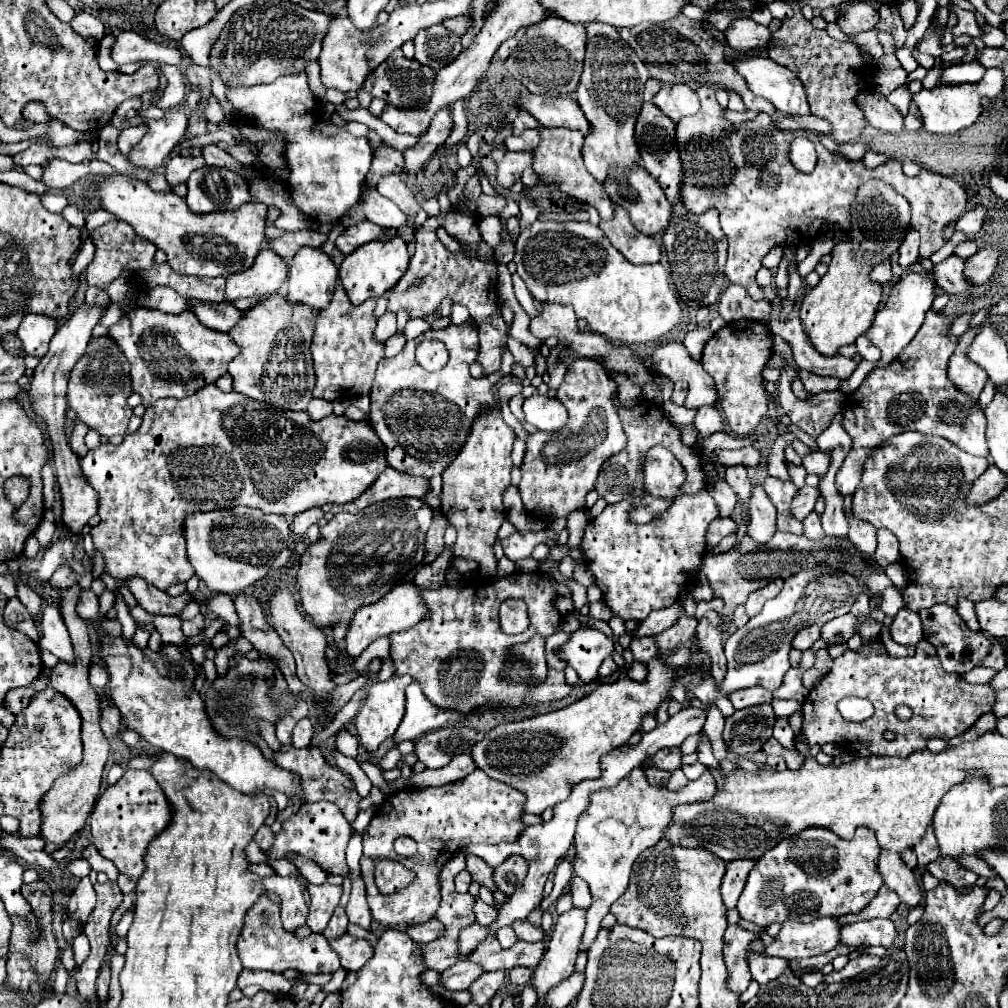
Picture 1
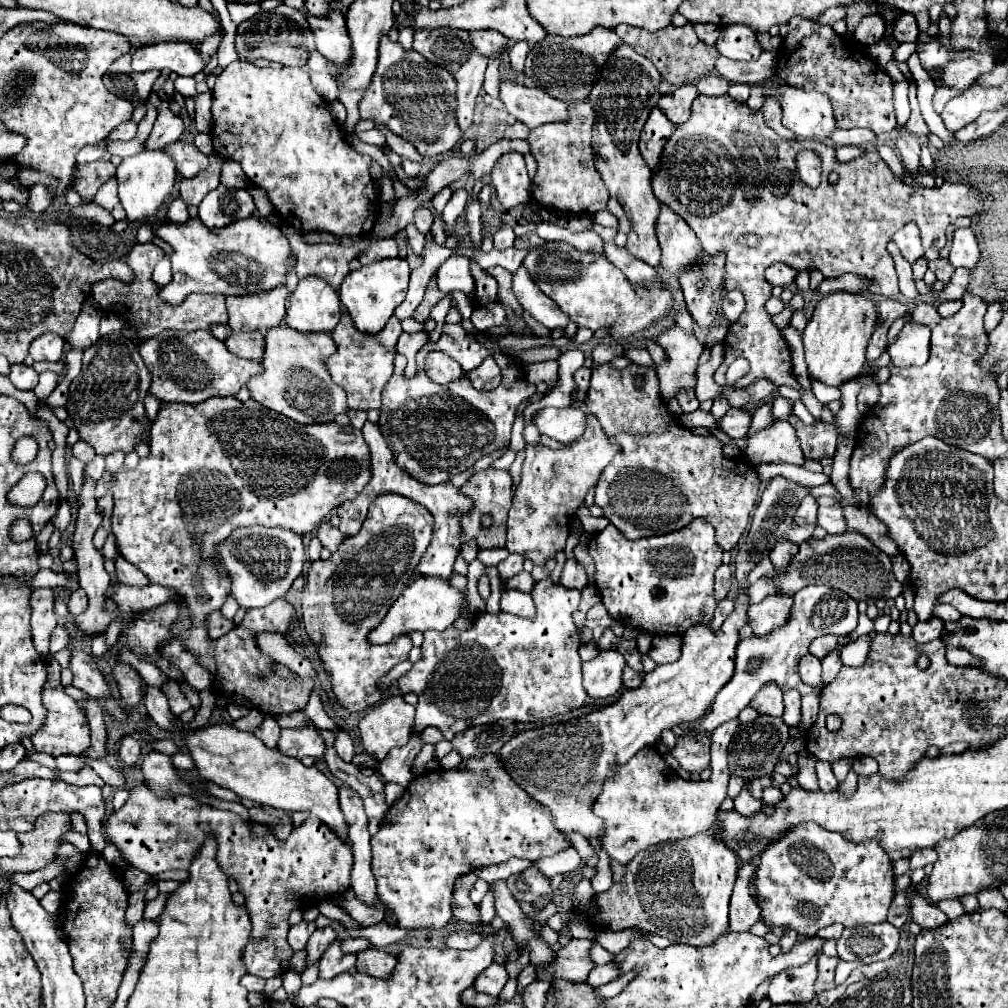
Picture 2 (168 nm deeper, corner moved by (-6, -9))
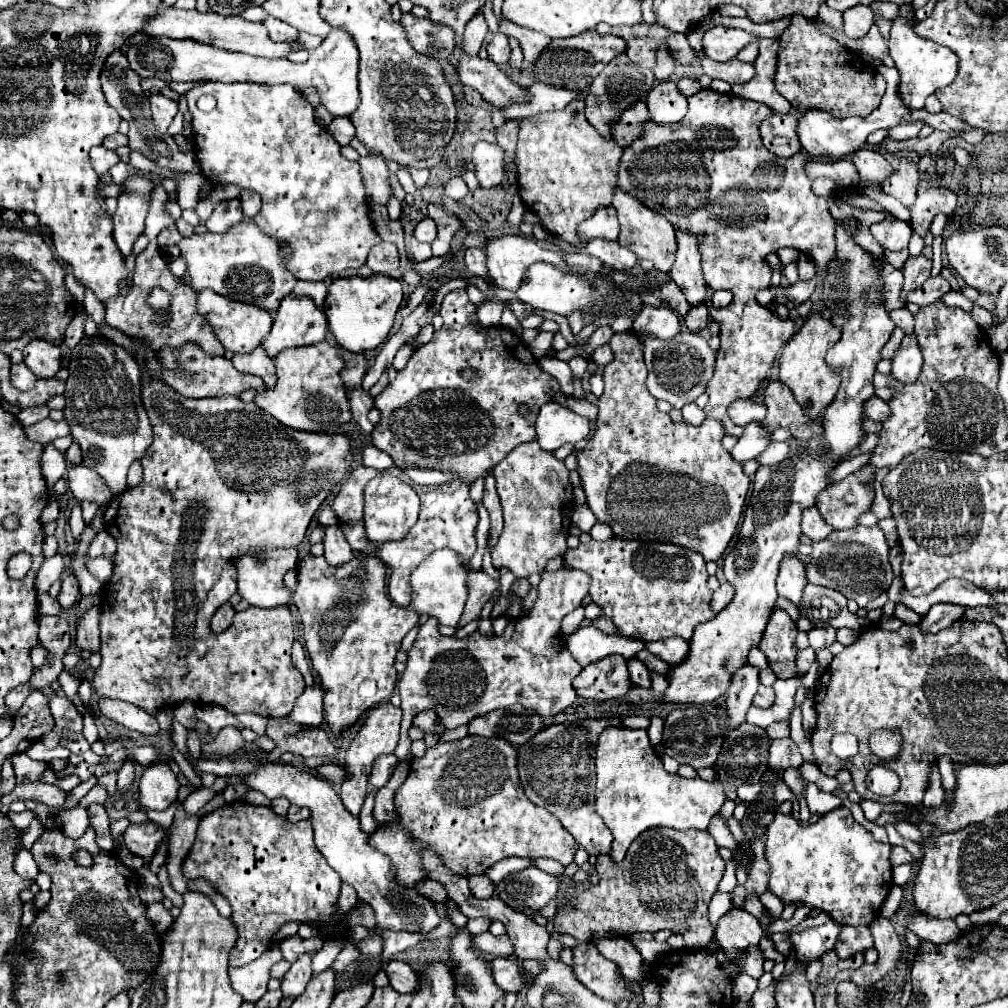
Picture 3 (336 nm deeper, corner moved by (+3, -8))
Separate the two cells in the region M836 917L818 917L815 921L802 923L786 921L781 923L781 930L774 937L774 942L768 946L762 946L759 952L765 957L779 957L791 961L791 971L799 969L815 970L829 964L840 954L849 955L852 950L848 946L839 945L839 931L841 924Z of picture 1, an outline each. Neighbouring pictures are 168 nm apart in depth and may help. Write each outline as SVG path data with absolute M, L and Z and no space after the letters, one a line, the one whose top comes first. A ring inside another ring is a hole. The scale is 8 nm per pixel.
M818 917L808 923L783 922L774 942L766 947L762 946L759 952L765 957L779 957L789 961L828 953L839 946L841 924L836 919Z
M839 945L836 946L833 950L828 951L822 955L811 956L811 958L804 959L795 959L791 961L791 971L795 972L799 969L805 970L815 970L824 967L826 964L829 964L840 954L849 955L852 952L851 949L848 949L848 946Z

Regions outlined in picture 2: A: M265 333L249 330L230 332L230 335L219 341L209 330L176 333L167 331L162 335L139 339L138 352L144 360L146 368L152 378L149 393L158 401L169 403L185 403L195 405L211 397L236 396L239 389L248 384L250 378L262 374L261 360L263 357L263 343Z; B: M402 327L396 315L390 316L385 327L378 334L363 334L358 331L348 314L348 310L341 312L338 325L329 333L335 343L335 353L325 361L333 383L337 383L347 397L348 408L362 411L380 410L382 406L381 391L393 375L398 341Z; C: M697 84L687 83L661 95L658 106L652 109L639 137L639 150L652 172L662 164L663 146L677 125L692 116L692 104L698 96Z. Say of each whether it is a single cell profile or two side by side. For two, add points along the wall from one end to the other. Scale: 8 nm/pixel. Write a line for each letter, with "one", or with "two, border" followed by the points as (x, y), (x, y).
A: two, border (223, 342), (235, 354), (260, 362)
B: one
C: two, border (656, 106), (666, 116), (676, 125)

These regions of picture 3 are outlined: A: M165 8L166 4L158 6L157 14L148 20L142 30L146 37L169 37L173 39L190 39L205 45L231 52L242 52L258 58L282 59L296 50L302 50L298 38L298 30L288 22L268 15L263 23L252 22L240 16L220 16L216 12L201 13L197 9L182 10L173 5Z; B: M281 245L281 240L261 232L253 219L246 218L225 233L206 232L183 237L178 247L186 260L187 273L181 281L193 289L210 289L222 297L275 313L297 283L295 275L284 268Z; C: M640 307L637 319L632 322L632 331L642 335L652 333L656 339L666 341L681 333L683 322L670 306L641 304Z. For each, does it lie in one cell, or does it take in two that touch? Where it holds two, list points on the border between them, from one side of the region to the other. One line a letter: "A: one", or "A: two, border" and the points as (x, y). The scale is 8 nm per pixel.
A: two, border (262, 23), (268, 34), (275, 41), (295, 40)
B: one
C: one

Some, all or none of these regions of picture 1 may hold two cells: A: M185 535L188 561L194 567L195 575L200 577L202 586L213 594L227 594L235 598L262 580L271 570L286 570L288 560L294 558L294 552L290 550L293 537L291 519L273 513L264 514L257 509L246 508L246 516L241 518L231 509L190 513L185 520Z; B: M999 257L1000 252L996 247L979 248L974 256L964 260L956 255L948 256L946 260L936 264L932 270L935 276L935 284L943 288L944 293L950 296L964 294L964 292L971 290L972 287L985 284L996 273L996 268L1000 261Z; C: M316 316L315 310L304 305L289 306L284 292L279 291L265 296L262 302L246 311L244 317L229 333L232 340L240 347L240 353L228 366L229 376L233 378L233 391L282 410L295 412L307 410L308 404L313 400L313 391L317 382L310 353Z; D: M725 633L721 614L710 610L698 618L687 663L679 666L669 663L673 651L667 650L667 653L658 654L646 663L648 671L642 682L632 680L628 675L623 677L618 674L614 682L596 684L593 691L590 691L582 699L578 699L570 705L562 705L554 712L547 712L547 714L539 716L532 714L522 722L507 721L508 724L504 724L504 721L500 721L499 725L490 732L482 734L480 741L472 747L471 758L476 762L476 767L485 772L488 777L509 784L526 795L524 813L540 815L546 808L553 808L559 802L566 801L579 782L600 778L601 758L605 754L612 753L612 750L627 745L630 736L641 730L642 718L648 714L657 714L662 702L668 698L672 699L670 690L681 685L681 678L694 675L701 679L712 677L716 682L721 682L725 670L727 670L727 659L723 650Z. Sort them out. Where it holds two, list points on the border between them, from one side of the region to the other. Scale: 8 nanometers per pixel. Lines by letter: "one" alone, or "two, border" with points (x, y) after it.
A: one
B: two, border (964, 260), (963, 275), (972, 286)
C: one
D: two, border (696, 634), (699, 648), (709, 656), (711, 676)

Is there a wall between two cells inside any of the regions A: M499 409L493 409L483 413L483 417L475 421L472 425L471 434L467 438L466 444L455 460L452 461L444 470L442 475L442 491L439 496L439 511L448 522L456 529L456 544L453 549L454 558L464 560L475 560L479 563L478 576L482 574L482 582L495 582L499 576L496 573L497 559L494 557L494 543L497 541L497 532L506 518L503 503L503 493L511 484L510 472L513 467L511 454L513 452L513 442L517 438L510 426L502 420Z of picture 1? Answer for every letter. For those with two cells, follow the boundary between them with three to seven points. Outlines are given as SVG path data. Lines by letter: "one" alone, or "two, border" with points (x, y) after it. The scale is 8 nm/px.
A: one

